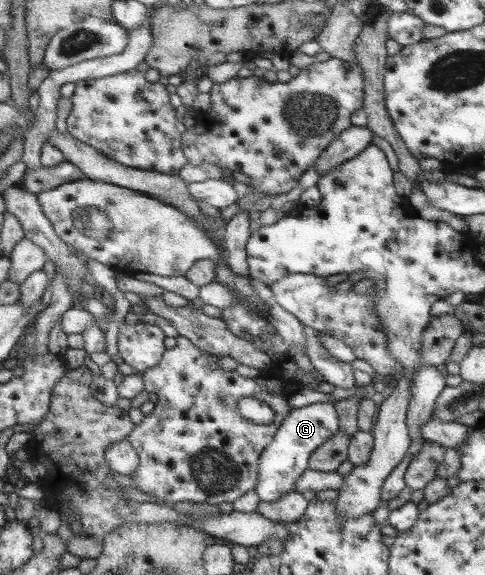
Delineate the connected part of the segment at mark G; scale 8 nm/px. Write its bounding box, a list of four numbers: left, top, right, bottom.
[254,402,339,501]

